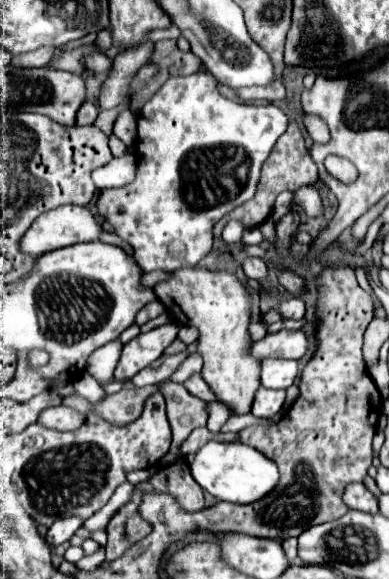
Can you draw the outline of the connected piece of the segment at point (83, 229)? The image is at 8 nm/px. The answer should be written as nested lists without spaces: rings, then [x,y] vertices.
[[[64,205],[60,209],[52,209],[48,213],[42,213],[34,223],[32,227],[28,229],[28,233],[24,235],[24,241],[22,241],[22,249],[26,253],[32,253],[32,255],[42,255],[42,253],[48,253],[48,251],[54,251],[54,249],[62,249],[62,247],[68,247],[68,245],[76,245],[76,243],[86,243],[86,241],[98,241],[102,237],[104,229],[102,225],[96,221],[94,213],[88,209],[88,207],[78,207],[78,205]]]

